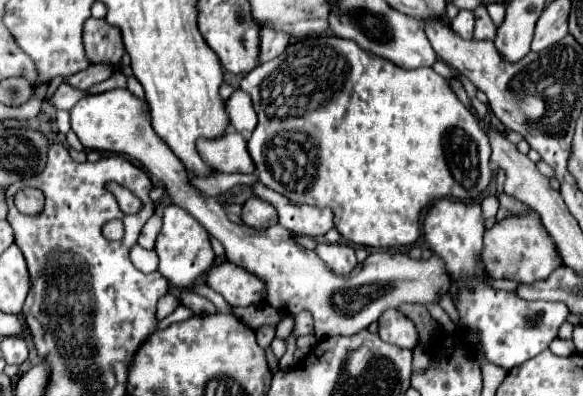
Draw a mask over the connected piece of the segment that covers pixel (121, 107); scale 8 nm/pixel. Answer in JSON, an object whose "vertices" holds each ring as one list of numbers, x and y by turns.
{"vertices":[[111,89,83,97,71,109,71,129,77,133,85,149,119,153,139,161,165,185,165,191,175,205,183,207,209,231,209,235,223,243,231,263,255,273,265,281,269,305,287,315,309,311,313,315,313,335,317,339,331,335,355,335,369,323,377,321,379,315,389,307,399,307,403,303,437,303,437,295,449,291,449,275,443,267,443,261,435,255,427,261,415,261,405,253,375,251,363,263,359,263,351,275,335,275,335,271,331,271,331,267,327,267,327,263,323,263,315,251,297,245,285,227,273,225,259,231,247,225,231,223,217,197,209,197,191,185,183,163,175,157,171,147,167,147,167,143,155,135,149,107,129,89]]}

